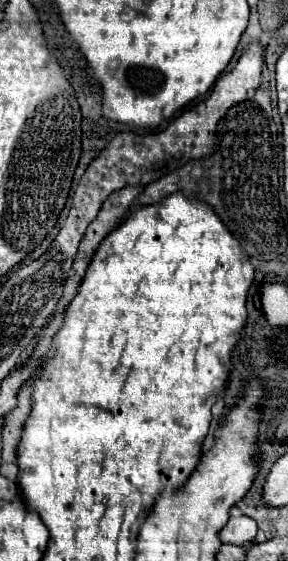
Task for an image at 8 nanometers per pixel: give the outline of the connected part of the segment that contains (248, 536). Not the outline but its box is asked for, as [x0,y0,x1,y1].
[219,517,257,545]

